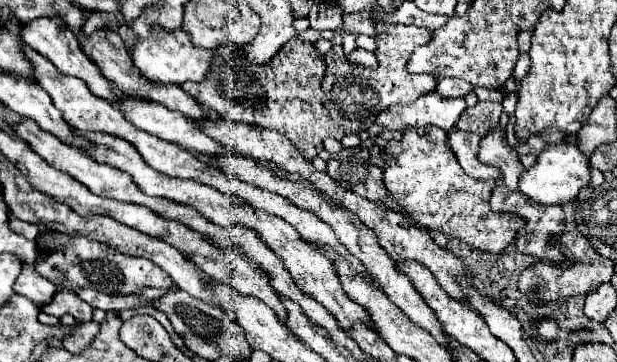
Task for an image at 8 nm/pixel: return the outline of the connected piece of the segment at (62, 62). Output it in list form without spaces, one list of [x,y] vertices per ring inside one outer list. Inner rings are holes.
[[[55,16],[55,18],[37,18],[37,20],[31,20],[31,22],[25,24],[25,28],[23,28],[23,42],[25,42],[27,46],[31,46],[33,50],[39,50],[39,54],[43,54],[59,72],[63,72],[63,74],[67,74],[67,76],[77,76],[77,78],[81,78],[81,80],[87,84],[87,88],[89,88],[95,96],[105,98],[105,100],[109,100],[111,104],[117,104],[117,102],[123,100],[123,98],[115,92],[113,84],[99,72],[99,66],[95,66],[95,64],[91,62],[91,58],[87,58],[87,54],[83,54],[83,50],[81,50],[81,46],[79,46],[79,40],[75,38],[75,34],[73,34],[71,30],[67,30],[67,26],[63,24],[61,18]]]

